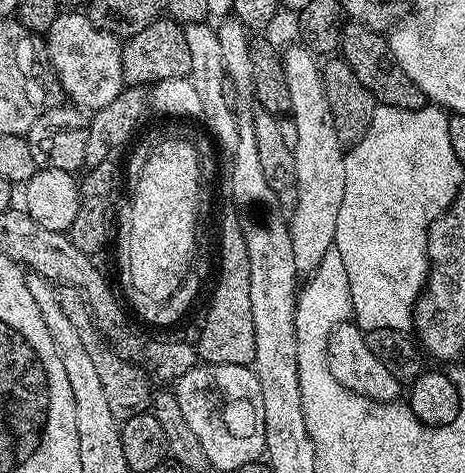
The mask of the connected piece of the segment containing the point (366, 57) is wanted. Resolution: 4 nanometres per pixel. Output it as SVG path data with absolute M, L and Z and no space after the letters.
M346 22L343 26L340 52L341 57L356 73L361 85L373 93L378 104L400 109L426 106L426 95L402 69L400 62L393 56L390 40L382 32L375 31L363 23Z

